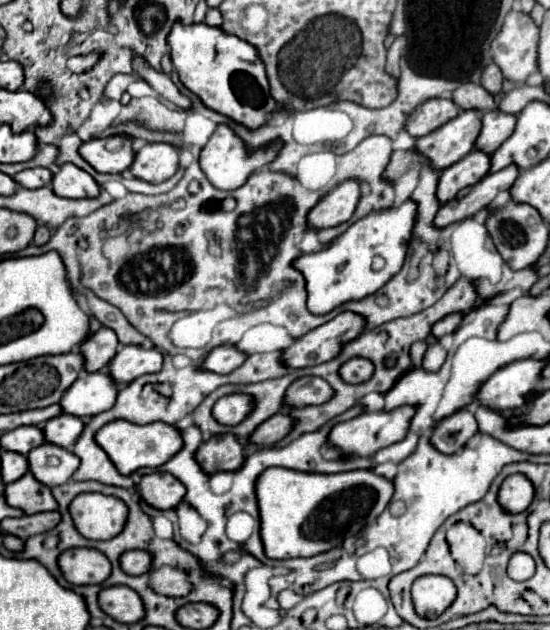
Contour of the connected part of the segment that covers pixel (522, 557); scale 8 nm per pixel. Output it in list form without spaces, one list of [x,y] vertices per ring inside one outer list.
[[[516,552],[510,562],[508,562],[508,576],[512,580],[518,580],[518,582],[524,582],[528,578],[534,576],[534,560],[530,554],[524,554],[524,552]]]

